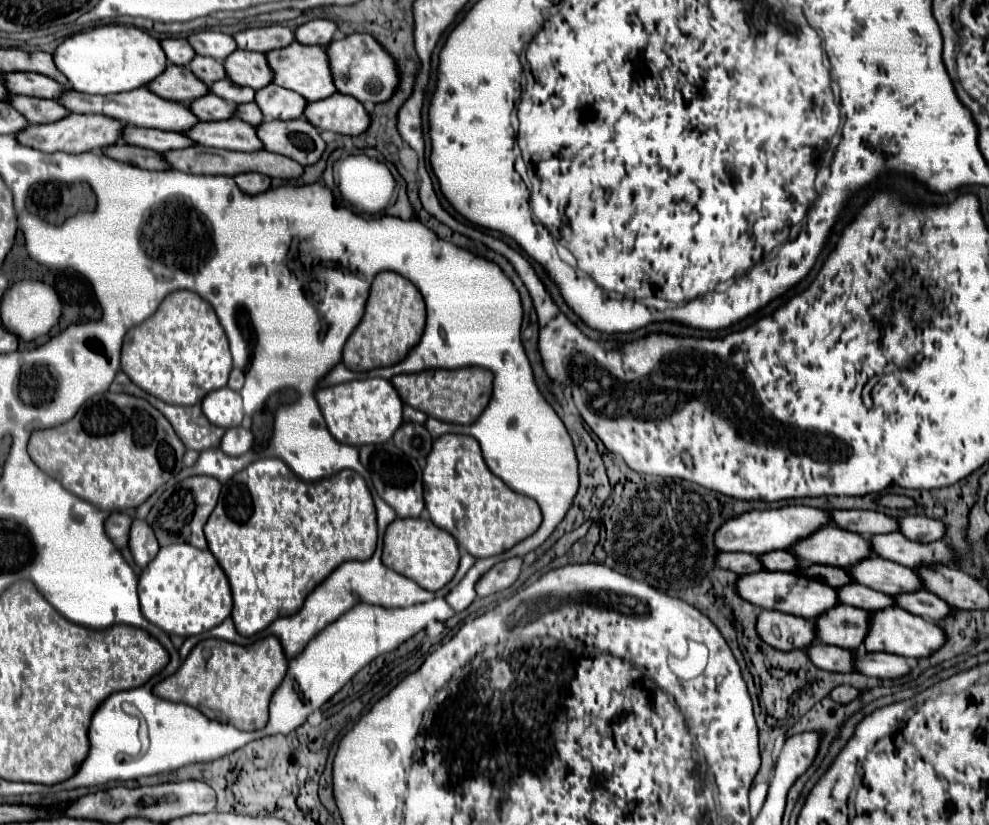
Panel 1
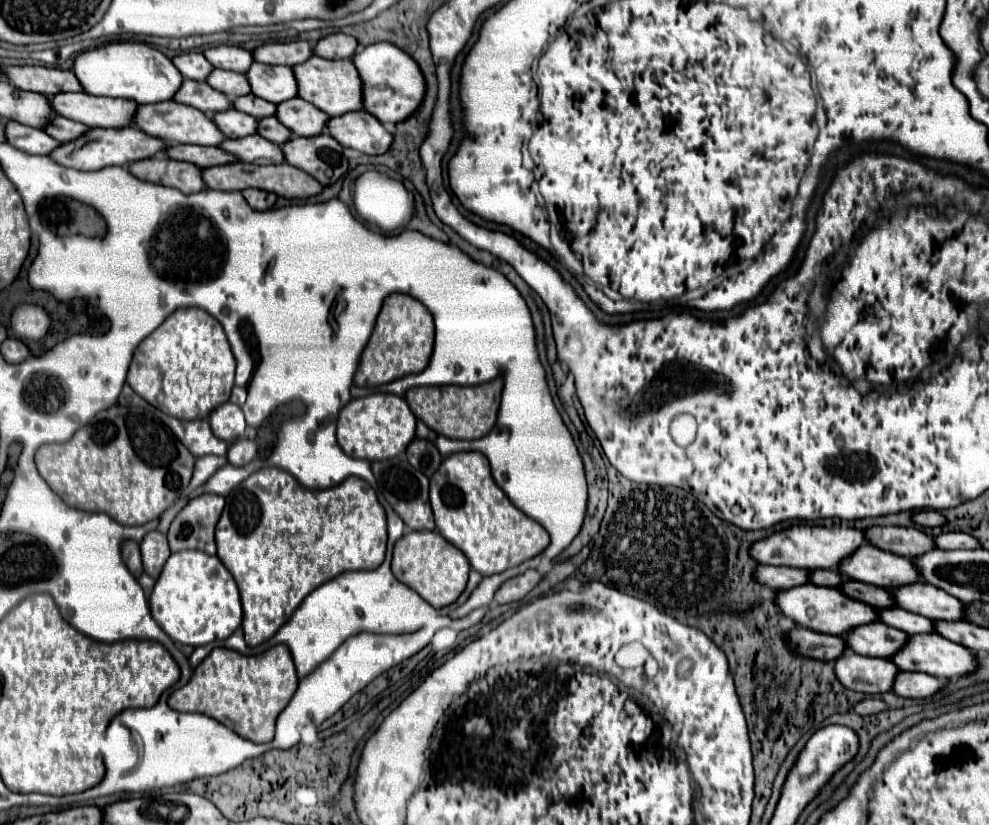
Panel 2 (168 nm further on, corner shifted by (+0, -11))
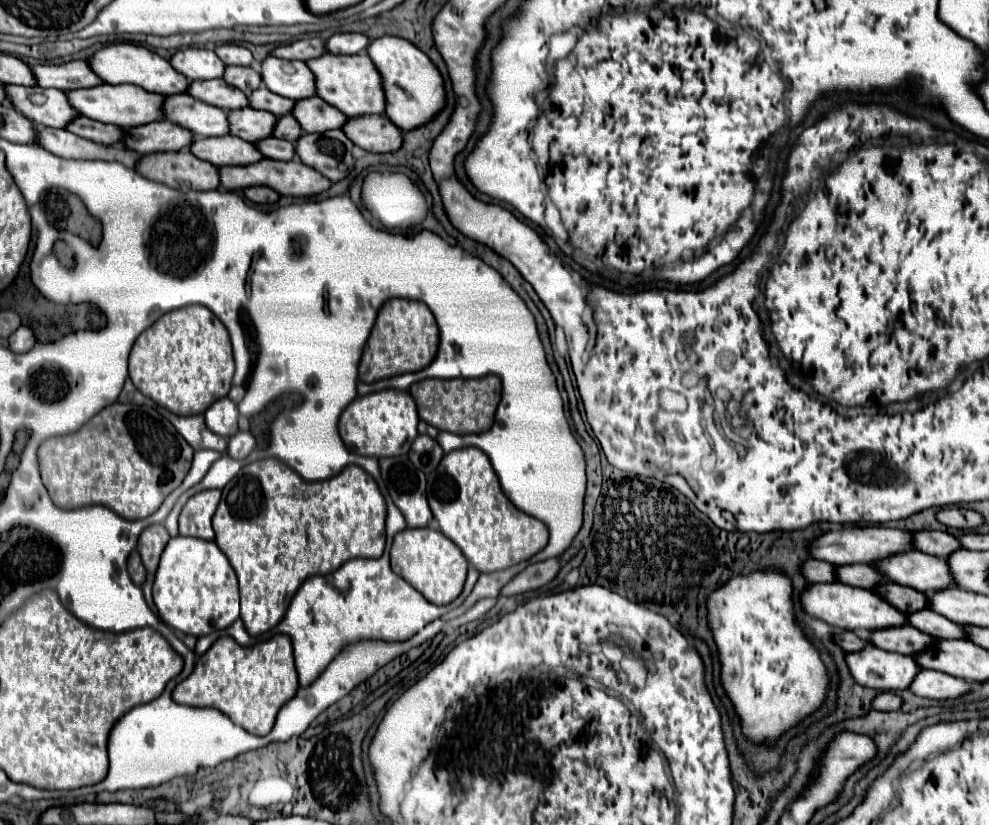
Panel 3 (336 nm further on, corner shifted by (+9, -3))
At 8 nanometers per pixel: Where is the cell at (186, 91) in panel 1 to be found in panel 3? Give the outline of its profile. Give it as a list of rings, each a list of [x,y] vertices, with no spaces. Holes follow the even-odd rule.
[[[194,80],[188,84],[188,94],[194,98],[200,98],[202,102],[208,102],[212,106],[220,106],[222,110],[236,110],[248,106],[246,94],[242,90],[230,88],[224,80]]]

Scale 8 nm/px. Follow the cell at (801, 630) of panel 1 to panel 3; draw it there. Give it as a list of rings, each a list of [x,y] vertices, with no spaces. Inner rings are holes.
[[[846,630],[836,632],[836,634],[834,634],[834,642],[836,642],[844,652],[858,652],[858,650],[862,650],[862,648],[868,644],[868,640],[862,640],[862,638],[858,638],[854,632],[846,632]]]

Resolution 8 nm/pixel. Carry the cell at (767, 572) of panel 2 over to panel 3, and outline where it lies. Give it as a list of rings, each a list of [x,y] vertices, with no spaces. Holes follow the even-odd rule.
[[[806,560],[802,566],[802,576],[816,584],[816,582],[834,582],[834,566],[828,564],[828,562],[822,562],[822,560]]]

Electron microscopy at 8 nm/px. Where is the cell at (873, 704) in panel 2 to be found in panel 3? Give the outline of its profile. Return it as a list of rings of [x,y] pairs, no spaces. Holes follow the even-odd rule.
[[[880,692],[874,700],[872,700],[872,708],[874,710],[898,710],[900,708],[900,698],[894,692]]]

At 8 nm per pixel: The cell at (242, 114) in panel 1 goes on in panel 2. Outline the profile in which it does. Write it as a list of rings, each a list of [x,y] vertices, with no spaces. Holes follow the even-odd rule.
[[[273,116],[273,118],[263,118],[263,120],[259,120],[259,134],[263,136],[263,138],[269,138],[271,142],[275,142],[275,144],[285,144],[285,140],[289,140],[291,138],[291,134],[289,134],[289,130]]]

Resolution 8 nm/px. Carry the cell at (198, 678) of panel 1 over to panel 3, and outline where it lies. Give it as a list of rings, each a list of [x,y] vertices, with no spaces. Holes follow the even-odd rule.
[[[284,634],[272,640],[240,646],[230,636],[220,636],[198,660],[192,674],[172,690],[172,700],[186,706],[208,706],[226,714],[250,734],[266,736],[284,702],[298,690],[298,676],[292,658],[292,642]]]

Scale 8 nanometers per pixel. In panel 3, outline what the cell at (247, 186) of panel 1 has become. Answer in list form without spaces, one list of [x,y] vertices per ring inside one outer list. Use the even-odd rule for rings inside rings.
[[[250,186],[250,188],[244,188],[244,194],[254,204],[270,204],[270,202],[276,202],[280,196],[276,190],[268,186]]]

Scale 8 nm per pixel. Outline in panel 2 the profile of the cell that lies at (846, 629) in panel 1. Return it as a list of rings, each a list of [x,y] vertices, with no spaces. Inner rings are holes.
[[[875,622],[875,624],[859,626],[849,636],[843,636],[843,638],[847,642],[847,648],[861,656],[891,658],[907,644],[909,634],[897,628],[889,628],[887,624]]]

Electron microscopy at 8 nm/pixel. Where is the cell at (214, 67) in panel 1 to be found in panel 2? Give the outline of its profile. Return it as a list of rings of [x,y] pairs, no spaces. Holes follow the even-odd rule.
[[[213,70],[211,76],[207,78],[207,84],[213,86],[215,90],[227,94],[231,100],[235,100],[237,96],[251,94],[247,76],[239,74],[239,72],[231,72],[231,70]]]

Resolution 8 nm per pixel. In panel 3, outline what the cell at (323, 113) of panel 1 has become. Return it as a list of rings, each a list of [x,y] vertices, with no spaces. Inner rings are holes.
[[[354,116],[342,126],[342,132],[360,148],[368,152],[394,152],[400,148],[400,128],[396,128],[388,116]]]

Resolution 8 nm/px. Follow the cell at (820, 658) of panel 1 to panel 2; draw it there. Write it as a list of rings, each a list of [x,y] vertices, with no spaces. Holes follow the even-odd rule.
[[[845,654],[835,662],[839,682],[855,692],[863,694],[885,694],[893,692],[893,678],[899,668],[885,658],[867,658],[859,654]]]

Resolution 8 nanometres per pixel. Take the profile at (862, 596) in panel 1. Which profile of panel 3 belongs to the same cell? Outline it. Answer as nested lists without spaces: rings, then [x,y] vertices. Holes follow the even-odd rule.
[[[922,608],[918,612],[906,614],[906,622],[914,628],[918,628],[924,634],[930,634],[934,638],[966,638],[960,624],[950,622],[948,618],[932,612],[930,608]]]

